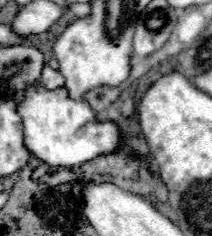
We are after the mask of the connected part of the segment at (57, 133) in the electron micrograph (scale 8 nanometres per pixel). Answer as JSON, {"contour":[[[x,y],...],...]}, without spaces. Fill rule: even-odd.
{"contour":[[[34,85],[24,95],[24,101],[20,103],[20,117],[24,121],[24,145],[42,161],[46,161],[52,167],[76,167],[90,159],[96,159],[98,155],[110,155],[116,153],[122,145],[122,131],[114,121],[98,121],[96,113],[84,99],[72,99],[66,91],[66,87],[60,89],[46,89],[42,85]]]}

